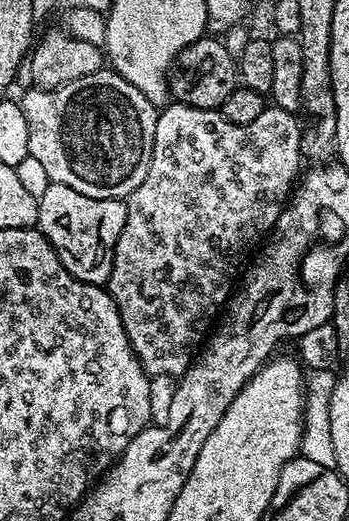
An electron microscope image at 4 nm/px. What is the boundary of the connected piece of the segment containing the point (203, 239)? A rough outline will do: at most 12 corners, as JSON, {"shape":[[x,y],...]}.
{"shape":[[176,100],[107,283],[180,376],[298,181],[303,126]]}

